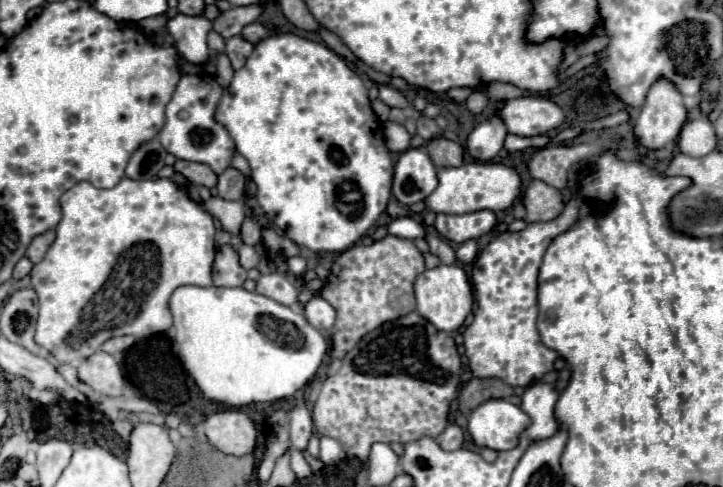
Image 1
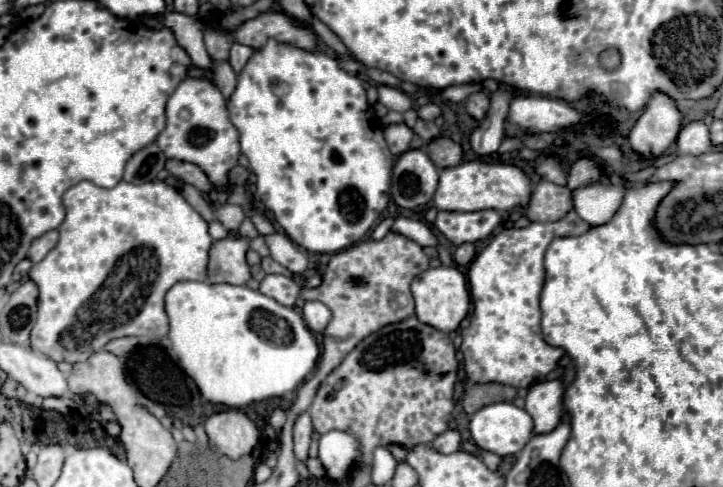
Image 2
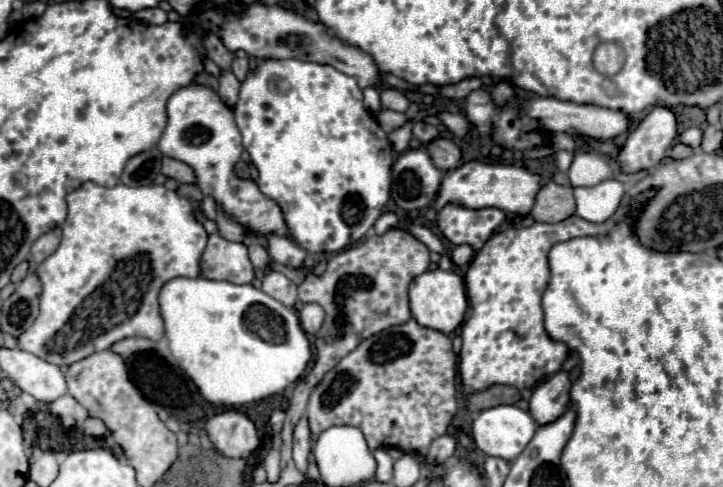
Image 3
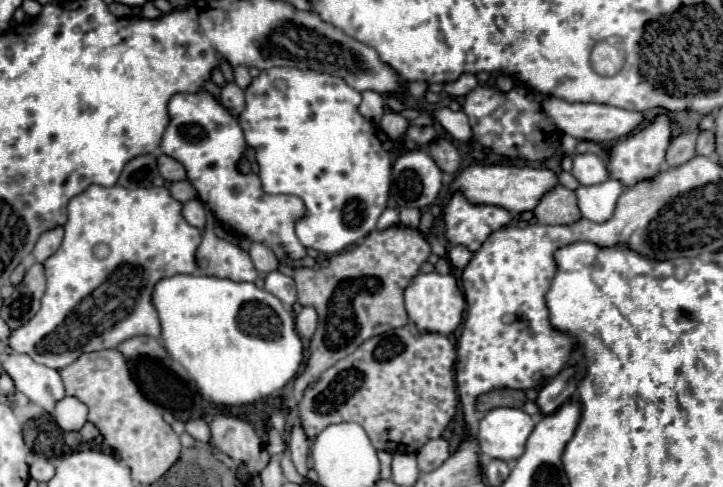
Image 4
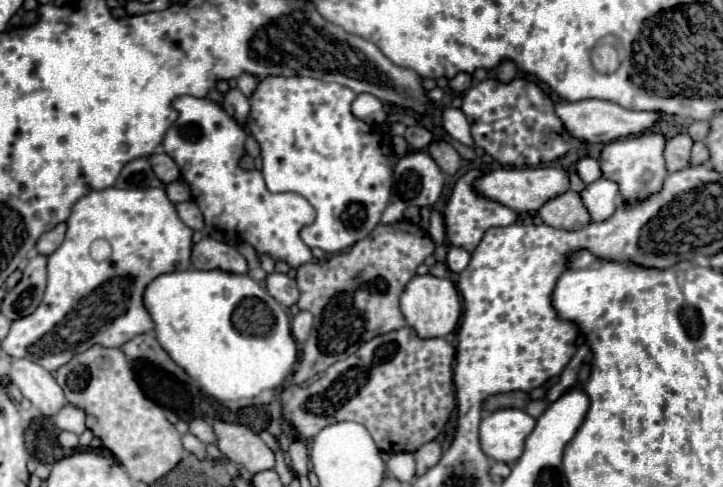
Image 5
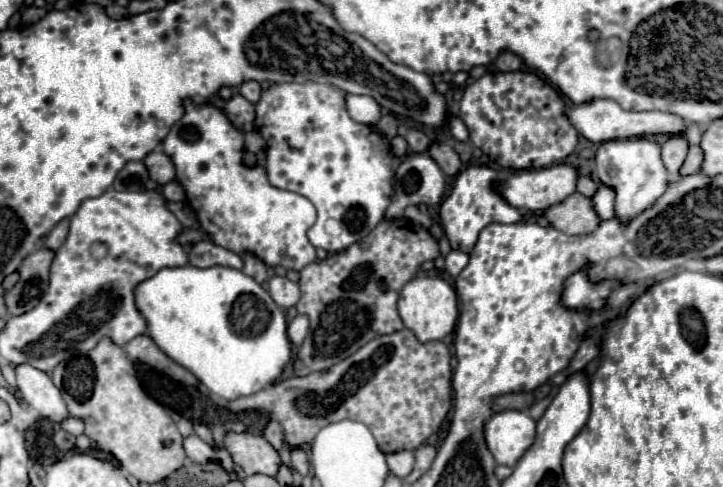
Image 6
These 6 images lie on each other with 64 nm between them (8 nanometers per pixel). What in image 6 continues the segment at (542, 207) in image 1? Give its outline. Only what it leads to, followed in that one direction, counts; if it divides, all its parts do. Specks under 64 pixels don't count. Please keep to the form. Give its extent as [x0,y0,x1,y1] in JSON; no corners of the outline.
[544,192,600,234]

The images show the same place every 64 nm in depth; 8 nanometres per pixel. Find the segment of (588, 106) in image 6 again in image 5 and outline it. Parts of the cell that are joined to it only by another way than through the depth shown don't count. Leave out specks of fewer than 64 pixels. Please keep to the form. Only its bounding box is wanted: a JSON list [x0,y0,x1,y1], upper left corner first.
[554,100,658,144]

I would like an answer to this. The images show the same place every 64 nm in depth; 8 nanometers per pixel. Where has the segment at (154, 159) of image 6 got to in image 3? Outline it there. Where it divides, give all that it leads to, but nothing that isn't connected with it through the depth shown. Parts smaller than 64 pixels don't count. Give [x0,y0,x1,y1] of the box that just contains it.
[162,158,196,186]

